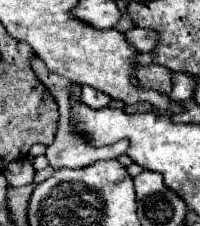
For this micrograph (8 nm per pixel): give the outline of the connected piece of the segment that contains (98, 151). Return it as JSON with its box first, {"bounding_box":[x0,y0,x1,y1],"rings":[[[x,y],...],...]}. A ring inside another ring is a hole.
{"bounding_box":[49,90,129,168],"rings":[[[73,90],[67,94],[67,98],[61,102],[61,98],[55,98],[59,104],[59,134],[55,140],[59,140],[59,158],[49,158],[49,162],[55,168],[85,168],[89,164],[95,164],[99,160],[119,158],[127,154],[129,140],[119,140],[109,146],[93,146],[79,130],[75,130],[71,120],[71,98]]]}

